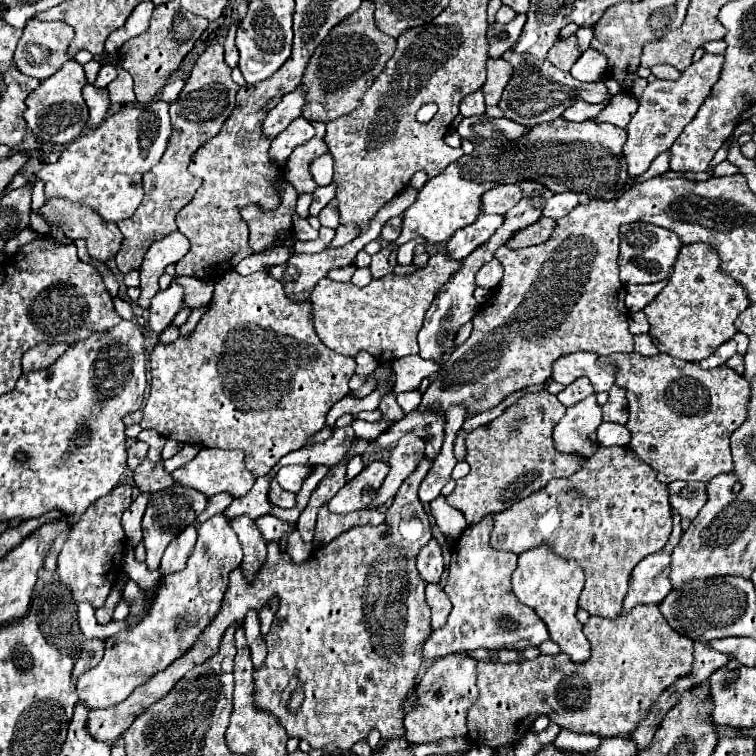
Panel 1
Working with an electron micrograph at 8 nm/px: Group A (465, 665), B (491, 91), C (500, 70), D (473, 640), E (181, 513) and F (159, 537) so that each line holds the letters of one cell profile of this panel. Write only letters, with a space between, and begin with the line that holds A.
A
B C
D
E F

